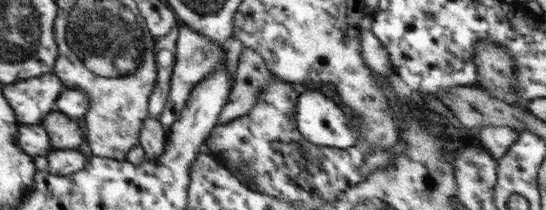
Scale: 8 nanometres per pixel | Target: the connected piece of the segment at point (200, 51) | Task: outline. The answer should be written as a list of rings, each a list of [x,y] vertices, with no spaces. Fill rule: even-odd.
[[[180,24],[178,30],[178,39],[176,42],[175,62],[170,78],[170,91],[165,103],[163,112],[159,115],[159,120],[164,124],[165,130],[179,118],[183,112],[185,103],[189,100],[191,91],[197,87],[197,84],[203,82],[215,67],[224,64],[226,50],[219,45],[213,46],[210,42],[195,32],[189,25]]]

